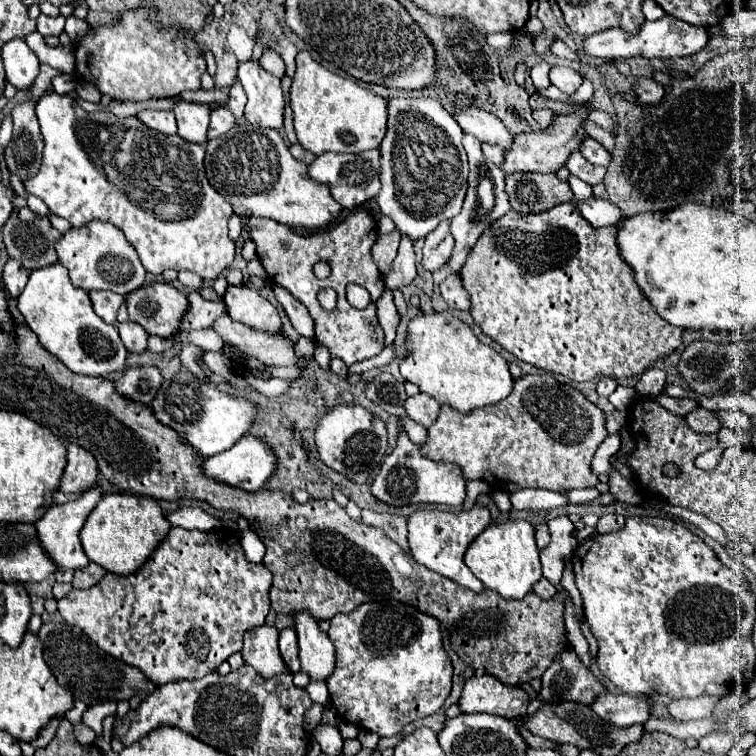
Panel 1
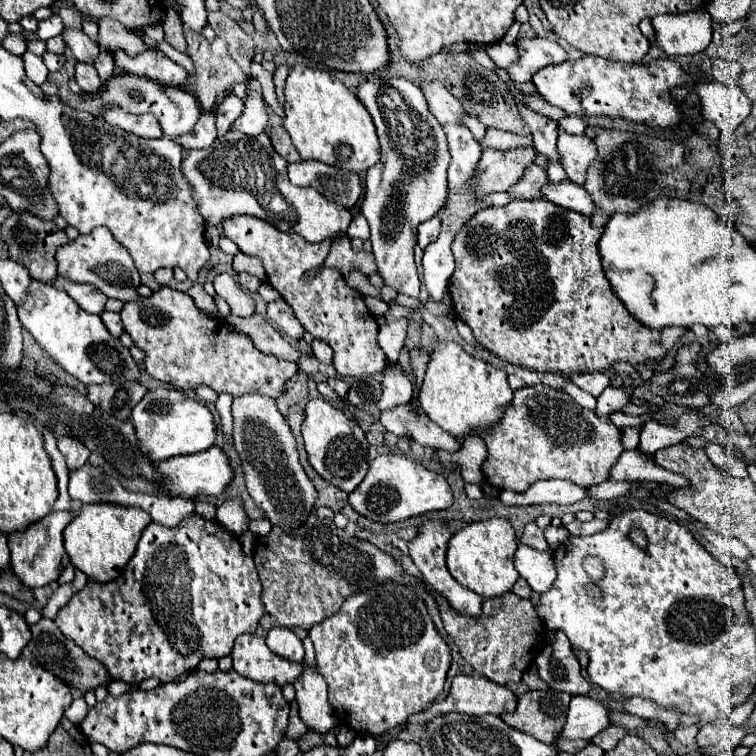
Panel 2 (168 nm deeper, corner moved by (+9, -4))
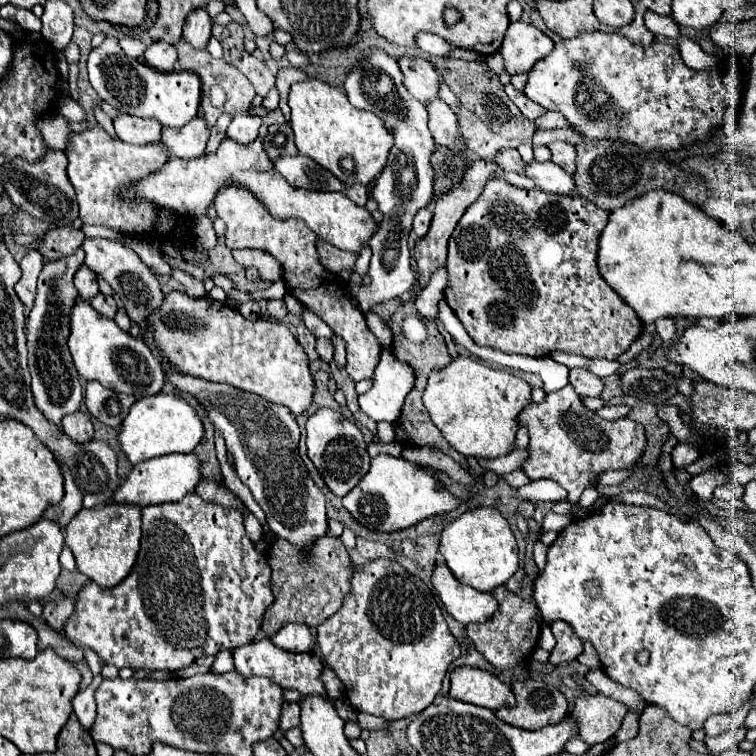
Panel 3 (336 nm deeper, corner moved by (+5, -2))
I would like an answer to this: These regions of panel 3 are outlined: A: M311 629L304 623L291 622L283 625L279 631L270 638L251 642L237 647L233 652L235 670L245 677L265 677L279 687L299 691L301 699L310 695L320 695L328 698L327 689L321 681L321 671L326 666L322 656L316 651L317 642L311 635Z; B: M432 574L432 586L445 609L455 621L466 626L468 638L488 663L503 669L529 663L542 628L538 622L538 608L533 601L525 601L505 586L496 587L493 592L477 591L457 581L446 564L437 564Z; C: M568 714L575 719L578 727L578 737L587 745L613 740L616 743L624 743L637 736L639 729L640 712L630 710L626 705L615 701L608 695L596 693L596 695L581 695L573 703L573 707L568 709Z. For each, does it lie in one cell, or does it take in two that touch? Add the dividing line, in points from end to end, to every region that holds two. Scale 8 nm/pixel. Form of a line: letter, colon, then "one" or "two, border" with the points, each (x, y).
A: two, border (270, 637), (275, 644), (284, 650), (293, 652), (315, 651)
B: two, border (492, 592), (492, 596), (498, 605), (495, 612), (485, 622), (465, 625)
C: two, border (629, 709), (620, 724), (612, 739)

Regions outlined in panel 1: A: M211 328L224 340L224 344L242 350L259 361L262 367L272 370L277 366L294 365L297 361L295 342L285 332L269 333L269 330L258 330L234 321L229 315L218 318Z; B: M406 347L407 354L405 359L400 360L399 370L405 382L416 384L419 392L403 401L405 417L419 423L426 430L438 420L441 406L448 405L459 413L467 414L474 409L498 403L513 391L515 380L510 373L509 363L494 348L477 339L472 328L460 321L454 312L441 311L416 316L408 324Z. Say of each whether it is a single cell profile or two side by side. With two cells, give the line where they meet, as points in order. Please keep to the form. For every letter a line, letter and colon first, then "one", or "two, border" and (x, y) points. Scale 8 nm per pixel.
A: one
B: two, border (419, 392), (429, 394), (441, 405)

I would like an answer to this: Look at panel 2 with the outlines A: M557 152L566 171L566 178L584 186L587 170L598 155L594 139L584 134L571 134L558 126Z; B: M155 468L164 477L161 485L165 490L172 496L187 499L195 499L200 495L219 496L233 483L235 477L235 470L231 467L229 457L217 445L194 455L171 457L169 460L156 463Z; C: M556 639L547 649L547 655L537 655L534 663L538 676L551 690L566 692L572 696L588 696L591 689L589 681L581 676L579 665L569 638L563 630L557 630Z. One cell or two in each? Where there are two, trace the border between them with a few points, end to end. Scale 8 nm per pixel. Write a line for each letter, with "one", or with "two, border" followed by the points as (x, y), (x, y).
A: one
B: one
C: one

